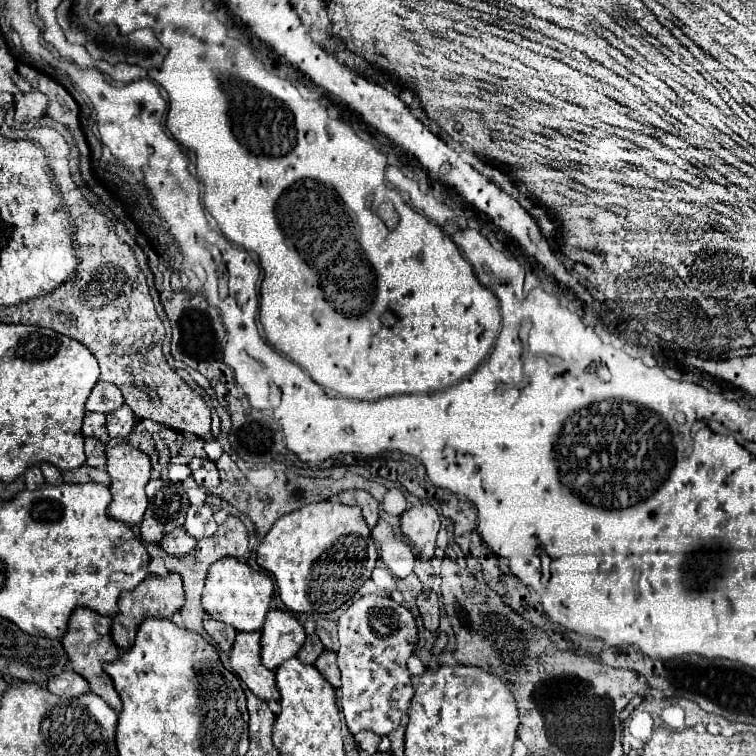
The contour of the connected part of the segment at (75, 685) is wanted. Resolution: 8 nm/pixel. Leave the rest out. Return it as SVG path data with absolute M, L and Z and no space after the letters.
M65 669L63 673L51 677L49 691L61 697L79 697L89 691L89 685L79 673L75 673L73 669Z

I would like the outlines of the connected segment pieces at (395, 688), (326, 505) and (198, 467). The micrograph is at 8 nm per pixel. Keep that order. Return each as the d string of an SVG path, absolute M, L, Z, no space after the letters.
M363 595L337 621L339 643L337 665L341 669L341 711L349 731L371 731L387 735L399 727L413 697L407 671L407 657L417 647L417 625L409 609L397 605L391 597Z
M337 501L311 503L283 515L257 549L257 563L273 575L281 601L293 613L335 611L371 577L375 561L377 549L361 509Z
M193 457L191 463L189 463L189 469L191 469L191 475L197 481L197 485L201 485L205 489L219 485L219 473L217 473L217 467L215 467L213 461Z

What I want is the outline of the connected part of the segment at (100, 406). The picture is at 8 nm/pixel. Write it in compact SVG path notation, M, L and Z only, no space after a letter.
M97 381L97 385L93 387L93 391L91 391L89 399L87 399L87 411L111 413L121 405L123 405L121 391L115 385L103 383L103 381Z

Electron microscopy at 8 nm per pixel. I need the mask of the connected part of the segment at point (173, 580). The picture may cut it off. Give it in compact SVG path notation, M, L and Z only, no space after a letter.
M169 573L165 577L149 575L145 581L141 581L135 587L135 591L121 593L121 597L119 597L119 613L113 617L113 625L111 625L111 637L113 637L115 645L119 649L127 651L133 645L135 633L137 633L139 623L143 619L147 619L147 617L171 619L171 615L183 607L183 601L185 601L185 595L183 595L183 583L181 583L179 573Z

